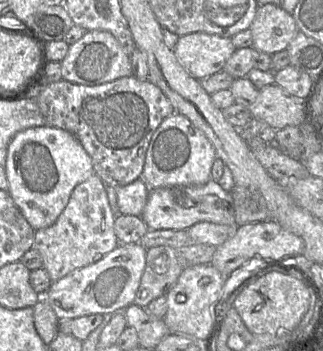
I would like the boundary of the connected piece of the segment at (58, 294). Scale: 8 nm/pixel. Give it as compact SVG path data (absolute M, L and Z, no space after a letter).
M140 243L119 244L98 261L75 269L52 282L46 299L59 320L91 314L123 312L134 301L146 264L146 248Z

